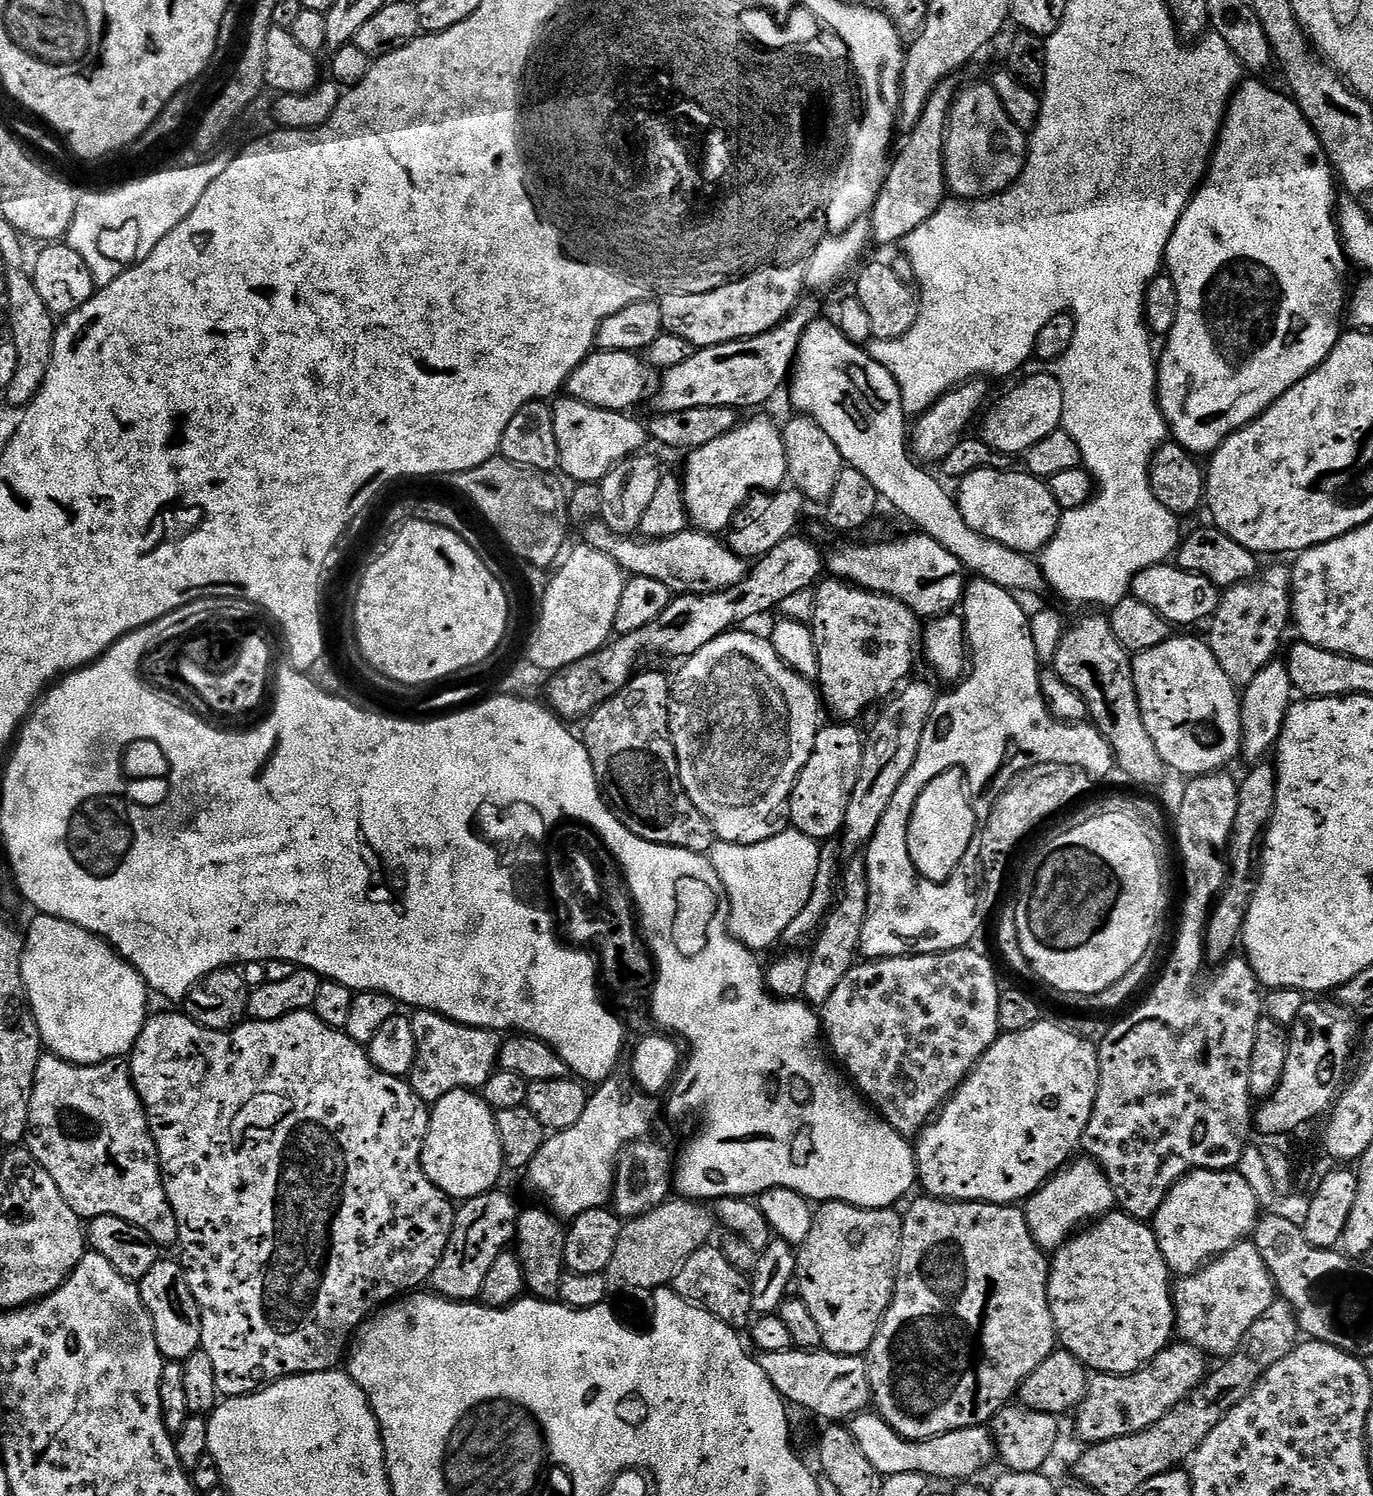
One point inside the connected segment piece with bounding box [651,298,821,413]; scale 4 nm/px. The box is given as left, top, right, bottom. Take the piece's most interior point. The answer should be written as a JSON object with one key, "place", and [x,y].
{"place":[745,373]}

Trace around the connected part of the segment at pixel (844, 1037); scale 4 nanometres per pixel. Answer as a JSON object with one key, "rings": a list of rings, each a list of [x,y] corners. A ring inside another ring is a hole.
{"rings":[[[969,946],[925,956],[887,956],[884,960],[865,959],[863,962],[856,962],[842,978],[842,982],[834,987],[834,992],[829,1000],[823,1004],[822,1032],[826,1037],[826,1044],[830,1052],[830,1047],[832,1047],[831,1055],[842,1065],[843,1071],[850,1077],[851,1083],[862,1093],[863,1099],[869,1105],[874,1106],[875,1111],[884,1117],[891,1128],[898,1130],[898,1134],[902,1134],[906,1138],[919,1137],[924,1130],[924,1125],[929,1123],[948,1103],[949,1098],[962,1086],[964,1079],[976,1068],[976,1063],[983,1058],[986,1050],[990,1050],[990,1046],[994,1046],[994,1042],[1002,1035],[998,1022],[998,1002],[1002,983],[1000,984],[999,978],[996,977],[995,966],[982,953],[975,952],[974,949],[975,947]]]}

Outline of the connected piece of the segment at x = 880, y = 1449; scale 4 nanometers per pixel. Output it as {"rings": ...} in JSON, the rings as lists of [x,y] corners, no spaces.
{"rings":[[[877,1413],[863,1415],[864,1436],[859,1439],[863,1453],[873,1463],[881,1476],[894,1474],[922,1473],[935,1480],[964,1480],[982,1471],[992,1460],[995,1461],[996,1445],[991,1431],[984,1426],[963,1428],[926,1440],[906,1440],[898,1435]]]}

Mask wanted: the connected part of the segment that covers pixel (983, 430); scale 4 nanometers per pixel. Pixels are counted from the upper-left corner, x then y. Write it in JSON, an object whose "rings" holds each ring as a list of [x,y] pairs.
{"rings":[[[1053,373],[1028,377],[994,404],[995,402],[981,417],[982,424],[978,436],[995,452],[1007,456],[1023,454],[1034,443],[1057,431],[1064,419],[1065,406],[1063,406],[1061,382]]]}

